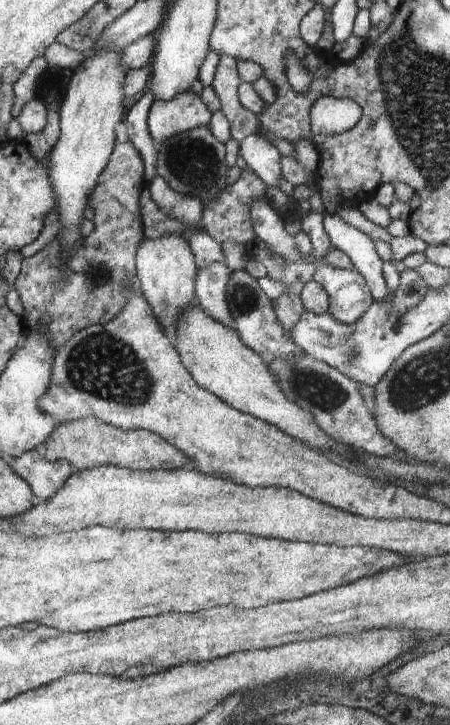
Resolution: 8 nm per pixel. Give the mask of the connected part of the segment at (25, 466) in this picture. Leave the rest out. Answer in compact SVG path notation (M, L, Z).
M37 450L20 454L9 465L42 502L50 500L76 471L74 466L63 460L48 462Z

